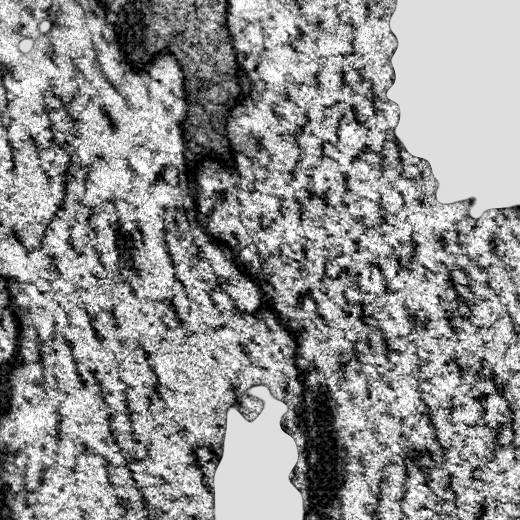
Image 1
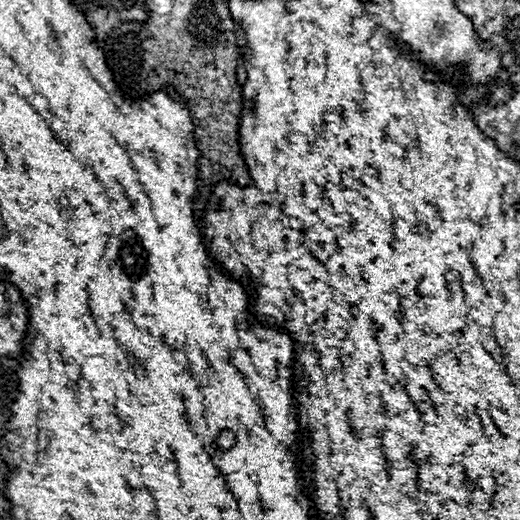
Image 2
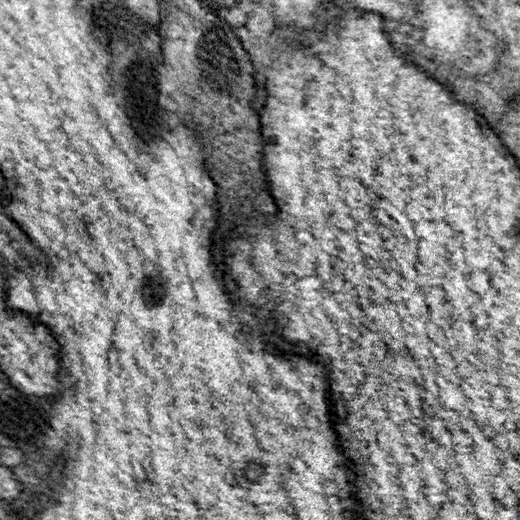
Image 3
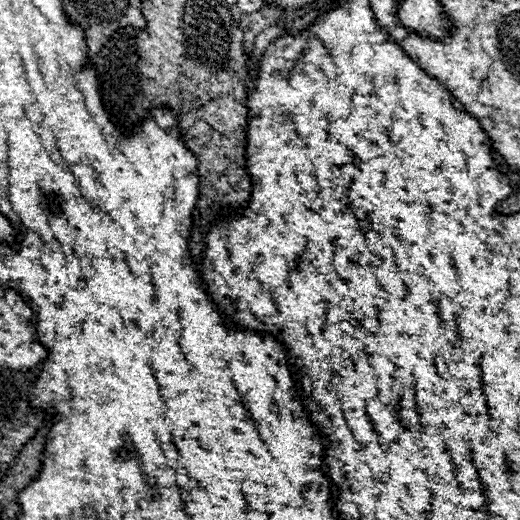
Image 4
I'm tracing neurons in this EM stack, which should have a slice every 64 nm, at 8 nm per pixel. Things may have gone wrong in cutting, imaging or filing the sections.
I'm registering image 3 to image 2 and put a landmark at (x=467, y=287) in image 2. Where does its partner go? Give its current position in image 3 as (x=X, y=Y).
(x=489, y=309)

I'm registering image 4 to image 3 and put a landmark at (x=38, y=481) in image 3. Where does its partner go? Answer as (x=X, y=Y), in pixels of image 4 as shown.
(x=14, y=459)

